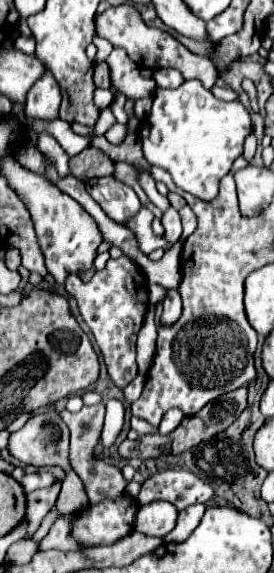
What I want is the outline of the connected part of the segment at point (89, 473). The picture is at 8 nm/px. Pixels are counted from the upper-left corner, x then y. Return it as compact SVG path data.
M98 403L98 405L92 405L92 407L82 407L78 413L62 411L60 415L62 415L64 423L70 429L70 463L72 463L72 469L82 479L90 503L98 503L104 497L122 495L126 485L128 485L128 481L124 479L122 471L118 467L114 467L114 465L108 465L102 459L94 459L94 449L96 449L96 443L100 439L102 421L104 421L104 403Z

